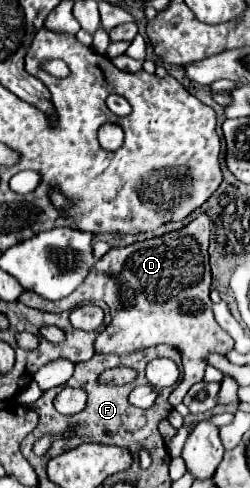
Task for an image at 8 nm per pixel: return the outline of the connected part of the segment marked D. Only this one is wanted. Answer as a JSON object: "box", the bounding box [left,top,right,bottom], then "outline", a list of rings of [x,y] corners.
{"box":[19,214,233,406],"outline":[[[199,214],[181,230],[135,242],[125,248],[111,248],[95,264],[95,272],[87,276],[87,282],[63,300],[49,302],[35,292],[23,292],[19,302],[43,312],[63,312],[93,300],[107,302],[107,306],[111,306],[113,320],[95,340],[95,350],[99,354],[133,354],[157,344],[171,344],[179,348],[183,356],[183,380],[173,390],[173,396],[169,396],[169,402],[177,406],[183,402],[187,390],[195,382],[203,380],[207,366],[203,364],[203,356],[209,352],[225,354],[233,348],[233,338],[217,324],[211,310],[211,268],[207,254],[209,234],[209,216]]]}

